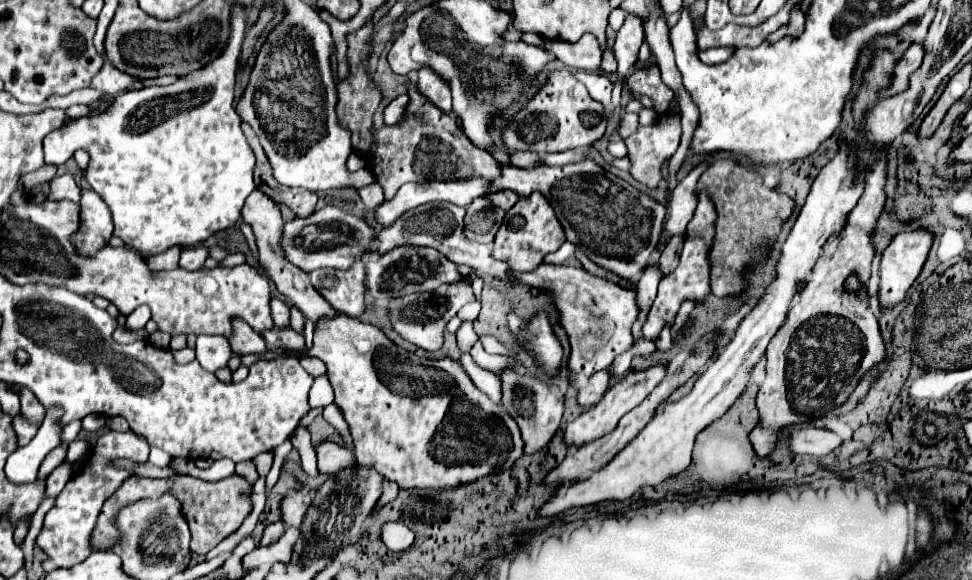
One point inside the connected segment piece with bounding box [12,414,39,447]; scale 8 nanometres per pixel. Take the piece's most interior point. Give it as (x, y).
(25, 431)

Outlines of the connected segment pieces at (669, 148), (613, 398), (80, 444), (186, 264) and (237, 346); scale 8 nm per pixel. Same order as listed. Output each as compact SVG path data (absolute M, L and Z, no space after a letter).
M666 112L666 114L658 116L656 122L650 126L638 126L638 130L624 140L624 144L628 148L628 160L630 160L628 172L630 172L630 176L648 188L656 188L662 180L662 166L676 152L676 148L680 144L680 136L682 136L680 116L676 112Z
M652 366L652 368L640 370L640 372L630 372L624 378L620 378L614 386L608 388L608 392L604 394L604 398L596 406L592 406L584 414L580 414L574 422L568 424L566 436L564 436L564 440L568 442L568 446L582 446L586 442L592 442L592 440L600 438L600 434L608 434L612 428L616 428L618 420L626 412L630 412L632 408L636 408L662 382L664 376L666 376L666 366Z
M78 438L78 440L74 440L72 444L70 444L70 448L68 448L68 456L66 456L66 460L68 462L78 462L86 452L87 448L90 448L90 442L88 440L84 440L84 438Z
M184 248L178 260L178 266L184 270L198 270L208 256L206 248Z
M236 318L236 322L232 322L232 338L228 338L232 352L244 356L244 354L256 354L256 352L266 352L266 344L264 338L260 334L256 334L256 330L252 330L246 322L240 322L240 318Z

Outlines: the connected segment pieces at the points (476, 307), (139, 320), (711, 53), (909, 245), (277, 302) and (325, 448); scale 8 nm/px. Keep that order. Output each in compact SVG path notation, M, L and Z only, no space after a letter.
M474 300L474 302L468 302L468 304L458 312L458 318L472 322L472 320L478 316L478 312L480 312L480 302Z
M138 306L136 310L132 310L132 312L126 316L126 328L128 328L128 330L144 328L148 320L150 320L150 310L148 310L148 306Z
M722 47L722 48L710 48L705 51L698 51L699 59L705 64L719 64L725 62L730 58L732 52L735 52L736 48Z
M902 232L890 242L890 246L884 250L882 262L880 262L880 290L878 290L880 306L896 306L896 304L904 302L906 290L918 278L920 268L926 262L930 244L932 244L932 236L928 232Z
M272 298L272 320L276 326L288 326L288 304L280 298Z
M324 440L316 446L316 460L322 474L334 474L348 466L354 466L354 454L330 440Z

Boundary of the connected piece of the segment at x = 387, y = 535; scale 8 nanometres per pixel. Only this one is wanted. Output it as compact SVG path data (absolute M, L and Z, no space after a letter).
M386 522L380 530L380 540L388 550L402 552L412 546L414 532L408 526L404 526L402 522Z

